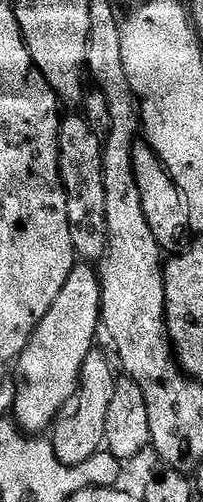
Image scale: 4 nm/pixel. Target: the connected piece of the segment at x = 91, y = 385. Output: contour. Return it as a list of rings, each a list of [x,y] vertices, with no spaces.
[[[92,351],[85,359],[79,375],[75,395],[63,404],[63,409],[49,429],[49,440],[57,459],[66,465],[83,463],[105,445],[105,419],[109,419],[109,399],[113,399],[116,374],[111,374],[107,357]]]

